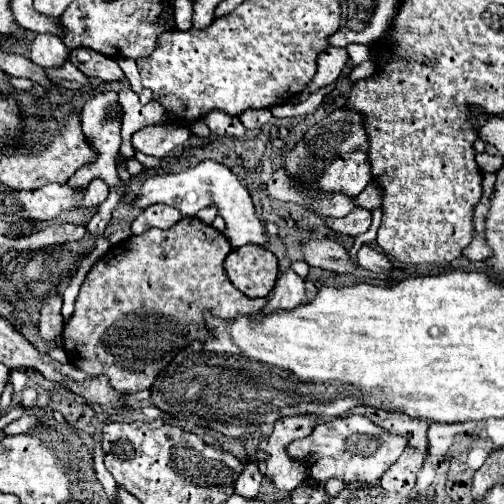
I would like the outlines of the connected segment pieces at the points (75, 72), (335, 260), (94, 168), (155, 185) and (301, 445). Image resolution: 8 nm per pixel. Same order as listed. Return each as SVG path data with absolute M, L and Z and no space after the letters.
M66 60L66 64L62 64L60 68L46 68L44 70L48 80L52 80L54 84L62 86L62 88L82 88L88 84L88 78L70 62Z
M308 240L302 246L302 256L308 262L308 266L316 266L340 274L352 272L356 268L348 250L334 240Z
M106 90L106 92L100 92L96 94L94 98L90 98L86 104L84 104L84 110L82 110L82 130L88 138L88 142L92 144L92 148L98 152L98 160L88 164L86 168L80 168L70 180L70 188L76 188L76 192L84 192L84 188L88 188L88 184L96 178L102 178L106 180L106 184L109 188L117 188L122 186L124 188L124 195L128 194L130 190L130 182L123 182L118 174L116 174L116 154L120 150L120 144L122 144L122 138L120 138L120 120L106 120L106 106L112 104L112 102L118 102L118 94L112 92L112 90Z
M204 160L204 162L196 164L194 168L188 168L178 174L150 176L142 184L142 190L138 192L138 198L134 200L134 204L138 208L148 208L150 204L158 204L158 202L178 208L182 212L182 216L196 216L198 210L202 210L214 202L218 206L218 214L226 220L224 236L228 238L228 242L234 248L240 248L244 244L260 244L260 246L266 244L266 232L254 214L254 204L252 204L252 198L250 198L246 186L228 166L224 166L216 160Z
M350 414L338 416L314 426L314 430L300 440L294 440L286 446L290 458L302 462L310 468L310 480L326 484L328 480L342 482L376 482L382 474L400 458L406 448L406 438L390 434L376 424L372 424L366 416Z

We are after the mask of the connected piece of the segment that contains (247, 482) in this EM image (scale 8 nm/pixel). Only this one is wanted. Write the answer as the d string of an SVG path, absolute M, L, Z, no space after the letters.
M246 462L244 470L238 476L236 482L236 494L246 496L246 498L256 498L260 492L260 482L262 482L262 472L258 462Z

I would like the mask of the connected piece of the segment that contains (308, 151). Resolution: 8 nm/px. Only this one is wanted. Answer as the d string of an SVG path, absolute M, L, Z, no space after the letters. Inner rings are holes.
M350 110L332 112L324 120L320 120L316 126L312 126L304 134L304 138L296 144L296 148L280 154L282 168L278 168L268 180L268 188L266 188L268 198L302 204L308 210L316 212L318 216L326 216L322 218L322 222L334 232L348 234L348 236L364 234L370 228L370 220L372 220L370 210L379 208L382 203L382 189L378 188L375 182L370 182L370 164L366 158L364 142L366 142L366 134L360 126L360 116L356 112L350 112ZM318 192L324 192L324 194L318 194ZM330 216L336 216L336 218L330 218Z

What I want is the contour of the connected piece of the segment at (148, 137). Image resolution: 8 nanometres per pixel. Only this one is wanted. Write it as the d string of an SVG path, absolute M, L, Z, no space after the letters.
M162 124L162 126L146 126L132 136L132 148L138 152L144 152L149 156L164 158L174 148L182 146L190 138L188 126L176 126L176 124Z

